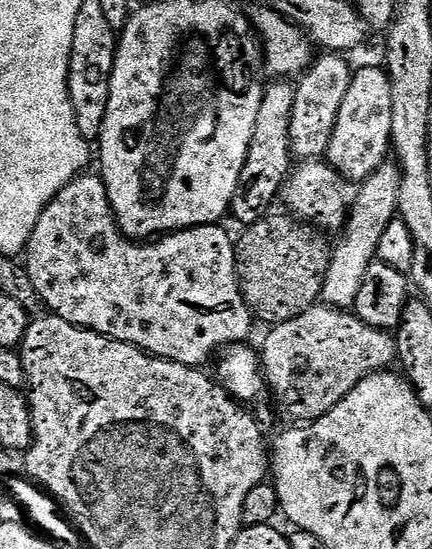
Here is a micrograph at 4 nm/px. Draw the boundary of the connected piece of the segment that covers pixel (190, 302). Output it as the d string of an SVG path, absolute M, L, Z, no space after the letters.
M83 172L73 178L55 198L44 208L40 220L36 220L36 228L30 237L30 243L24 251L24 265L36 292L42 298L42 303L47 311L53 312L57 317L68 320L74 326L82 326L86 330L94 330L105 338L111 338L117 342L127 342L138 346L148 354L155 354L158 358L167 358L173 362L179 362L185 366L205 367L210 357L213 359L219 353L218 346L229 348L235 344L247 341L250 329L254 326L255 311L243 294L243 284L240 281L239 271L236 269L236 242L230 239L230 234L225 230L225 225L191 226L189 230L175 230L157 240L128 240L119 228L114 216L114 210L110 206L110 197L106 191L106 183L97 173Z

